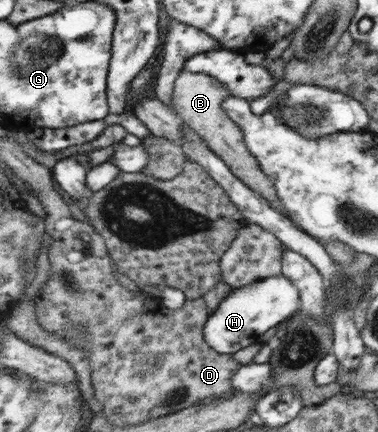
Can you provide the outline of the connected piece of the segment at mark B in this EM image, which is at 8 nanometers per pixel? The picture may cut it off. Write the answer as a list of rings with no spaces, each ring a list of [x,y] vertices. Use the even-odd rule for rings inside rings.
[[[182,70],[179,71],[173,86],[172,104],[174,104],[174,110],[178,116],[196,132],[197,136],[204,140],[214,154],[226,163],[236,178],[239,178],[248,188],[257,191],[272,208],[282,213],[282,203],[277,195],[273,179],[261,169],[260,163],[246,147],[244,131],[229,118],[229,114],[222,106],[222,102],[230,97],[229,87],[226,86],[226,83],[218,81],[209,74]]]

